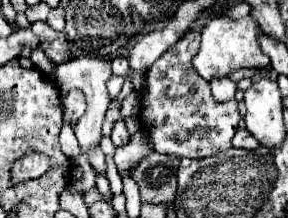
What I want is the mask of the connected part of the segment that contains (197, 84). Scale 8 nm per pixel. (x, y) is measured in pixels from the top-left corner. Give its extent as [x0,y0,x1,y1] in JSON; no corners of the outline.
[141,31,239,159]

